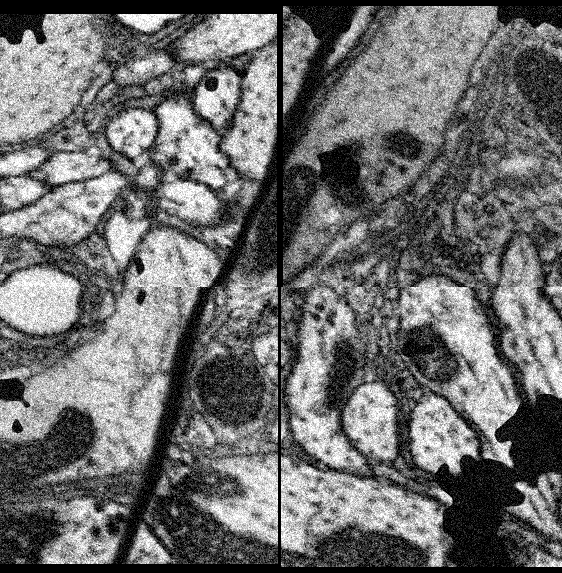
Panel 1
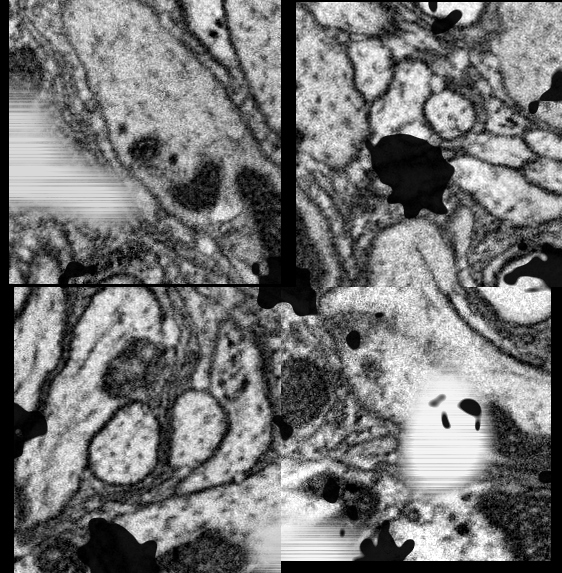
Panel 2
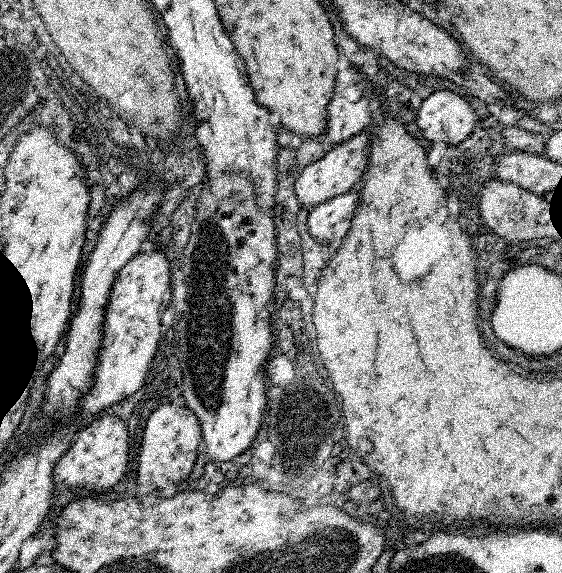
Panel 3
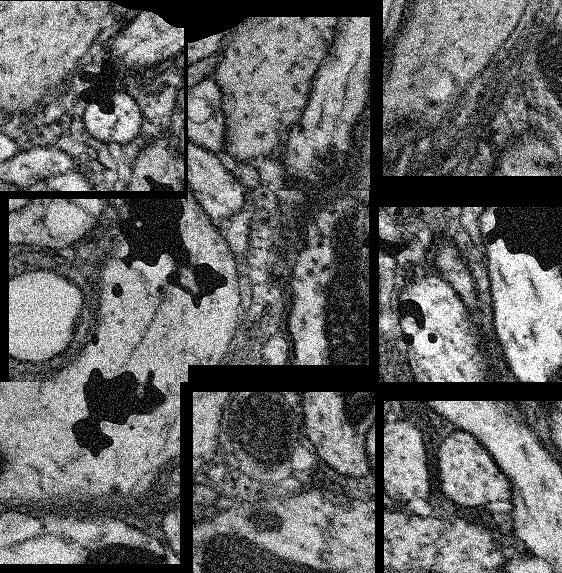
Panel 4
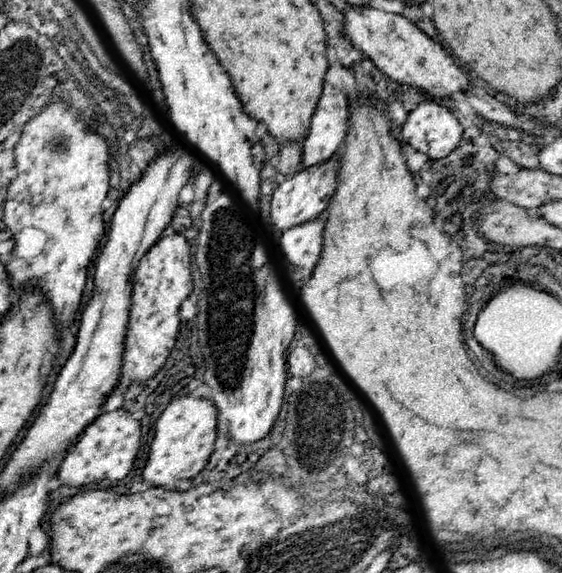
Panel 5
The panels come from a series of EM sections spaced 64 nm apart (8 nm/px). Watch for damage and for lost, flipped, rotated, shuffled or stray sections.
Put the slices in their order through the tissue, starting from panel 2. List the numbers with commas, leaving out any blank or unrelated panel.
2, 1, 4, 3, 5

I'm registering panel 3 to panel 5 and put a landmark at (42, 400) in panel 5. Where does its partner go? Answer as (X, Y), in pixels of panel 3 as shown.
(33, 406)

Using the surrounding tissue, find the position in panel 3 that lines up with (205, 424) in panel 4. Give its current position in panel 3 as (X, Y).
(362, 415)

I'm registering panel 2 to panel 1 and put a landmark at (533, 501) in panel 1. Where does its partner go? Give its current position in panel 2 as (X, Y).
(35, 510)

